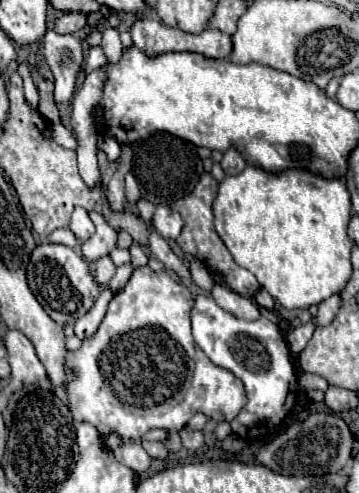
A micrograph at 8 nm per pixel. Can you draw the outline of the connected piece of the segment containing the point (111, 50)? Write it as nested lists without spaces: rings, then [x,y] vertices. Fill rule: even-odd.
[[[106,29],[102,35],[102,45],[100,45],[108,57],[110,63],[118,63],[122,55],[122,43],[120,43],[120,33],[118,29]]]

